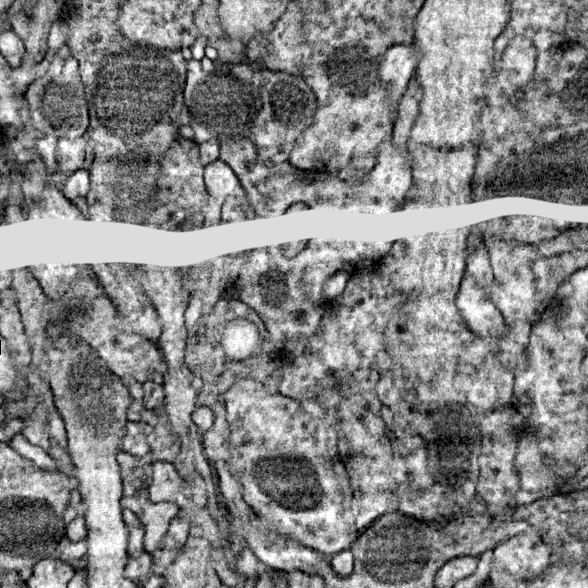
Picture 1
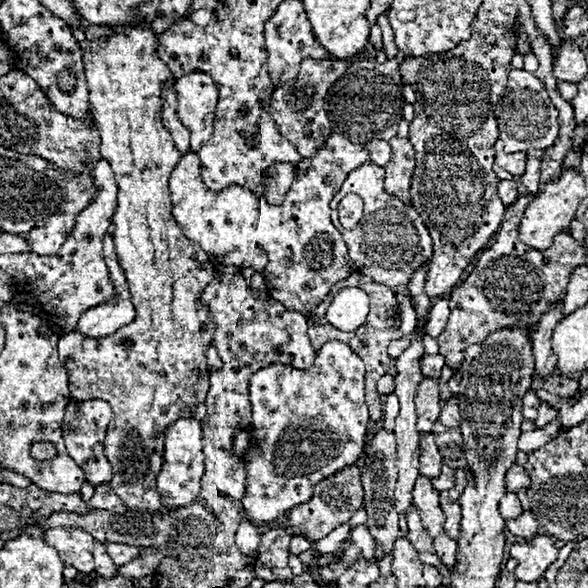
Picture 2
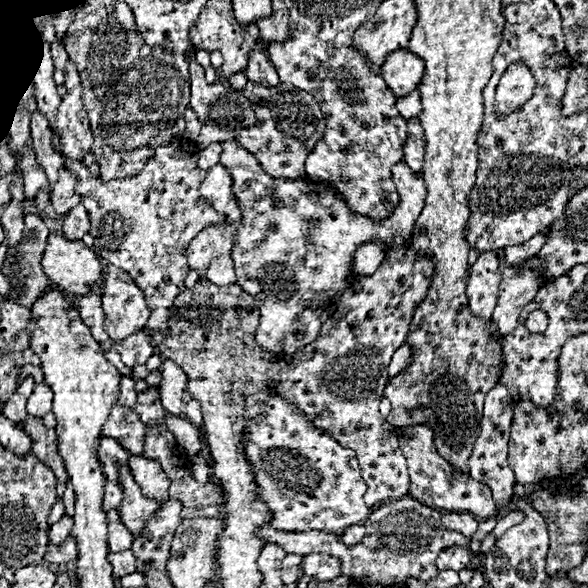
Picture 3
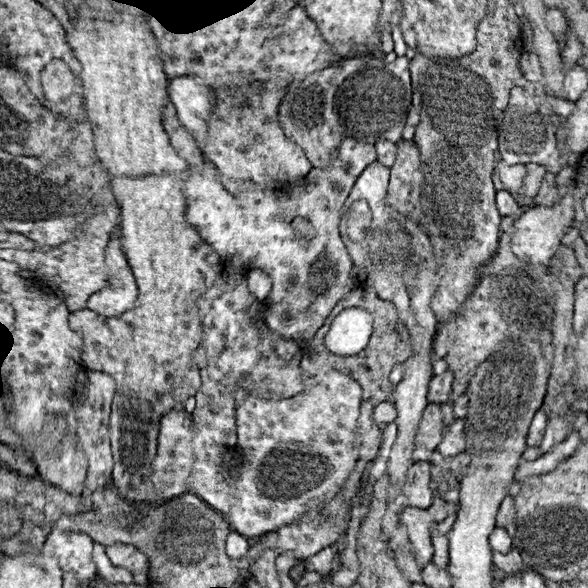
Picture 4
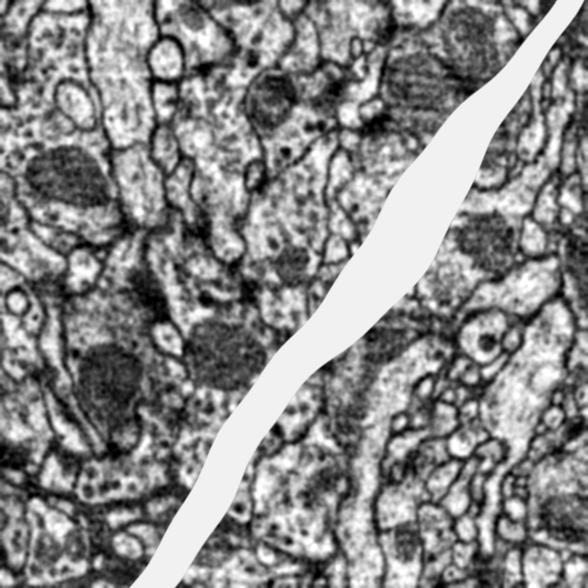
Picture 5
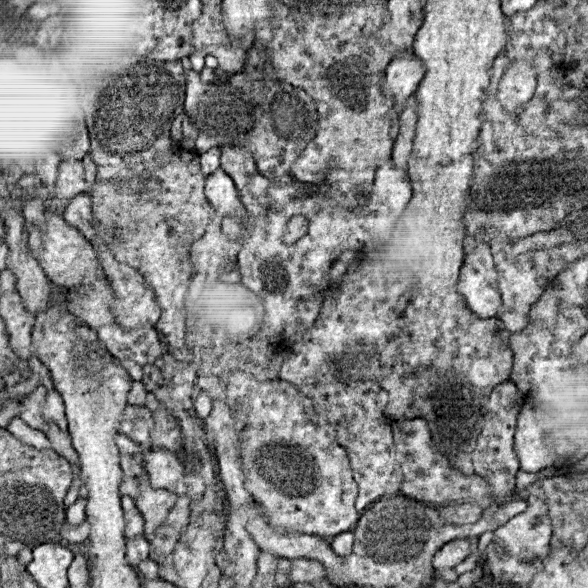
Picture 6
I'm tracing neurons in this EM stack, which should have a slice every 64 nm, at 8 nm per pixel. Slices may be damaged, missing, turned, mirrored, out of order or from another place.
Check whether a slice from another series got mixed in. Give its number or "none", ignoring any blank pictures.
none

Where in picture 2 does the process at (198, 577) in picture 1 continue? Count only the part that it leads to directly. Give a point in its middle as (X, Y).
(410, 574)

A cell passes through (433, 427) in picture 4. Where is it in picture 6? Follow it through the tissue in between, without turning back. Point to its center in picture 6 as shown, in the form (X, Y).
(165, 434)

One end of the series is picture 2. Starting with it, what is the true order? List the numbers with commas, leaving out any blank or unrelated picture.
2, 4, 1, 6, 3, 5

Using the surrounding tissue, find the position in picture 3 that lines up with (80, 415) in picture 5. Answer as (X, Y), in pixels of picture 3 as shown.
(482, 435)

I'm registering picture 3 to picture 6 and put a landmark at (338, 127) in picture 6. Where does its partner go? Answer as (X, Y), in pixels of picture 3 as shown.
(344, 126)

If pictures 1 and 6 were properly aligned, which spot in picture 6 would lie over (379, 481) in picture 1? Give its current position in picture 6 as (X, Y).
(379, 463)

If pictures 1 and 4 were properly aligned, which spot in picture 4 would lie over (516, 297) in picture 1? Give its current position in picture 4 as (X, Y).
(77, 280)

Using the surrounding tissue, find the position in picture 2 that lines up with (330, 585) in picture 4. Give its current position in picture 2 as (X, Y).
(341, 564)

